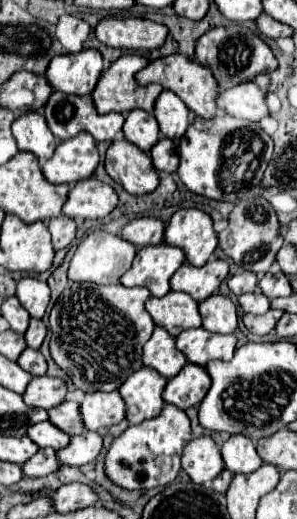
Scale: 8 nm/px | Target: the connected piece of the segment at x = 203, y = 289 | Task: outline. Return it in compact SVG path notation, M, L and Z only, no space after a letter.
M211 259L203 267L183 263L171 277L173 291L185 291L195 301L203 301L219 291L219 285L229 275L229 263L223 259Z

